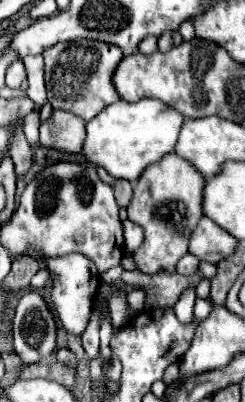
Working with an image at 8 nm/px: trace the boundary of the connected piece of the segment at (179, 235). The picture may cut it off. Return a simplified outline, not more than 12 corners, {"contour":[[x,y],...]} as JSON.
{"contour":[[174,153],[140,175],[128,219],[140,273],[174,271],[206,179]]}

